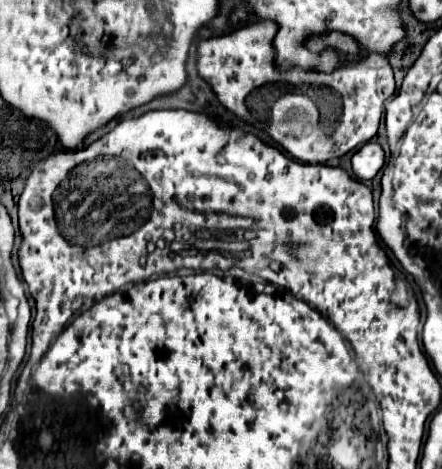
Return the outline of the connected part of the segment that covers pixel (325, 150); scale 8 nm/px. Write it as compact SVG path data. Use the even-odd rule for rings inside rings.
M261 20L255 24L249 24L247 28L239 28L233 34L225 34L219 38L209 38L203 40L197 48L197 68L201 78L211 82L219 102L237 114L241 120L251 122L255 126L265 128L265 118L267 118L267 132L271 138L281 146L281 150L289 152L293 158L309 164L319 164L327 162L331 158L341 158L349 150L353 150L359 144L369 142L377 134L381 117L383 115L385 100L391 98L396 92L396 84L393 68L385 56L379 56L377 52L367 52L367 56L359 56L359 44L355 44L353 36L343 36L339 32L327 32L321 34L319 38L307 38L305 46L309 52L325 52L327 48L343 54L343 64L333 70L333 74L325 72L315 72L315 70L301 70L301 68L289 68L289 70L279 70L277 66L277 56L273 50L273 38L277 32L277 24L273 20ZM271 112L279 112L275 118L271 118Z

